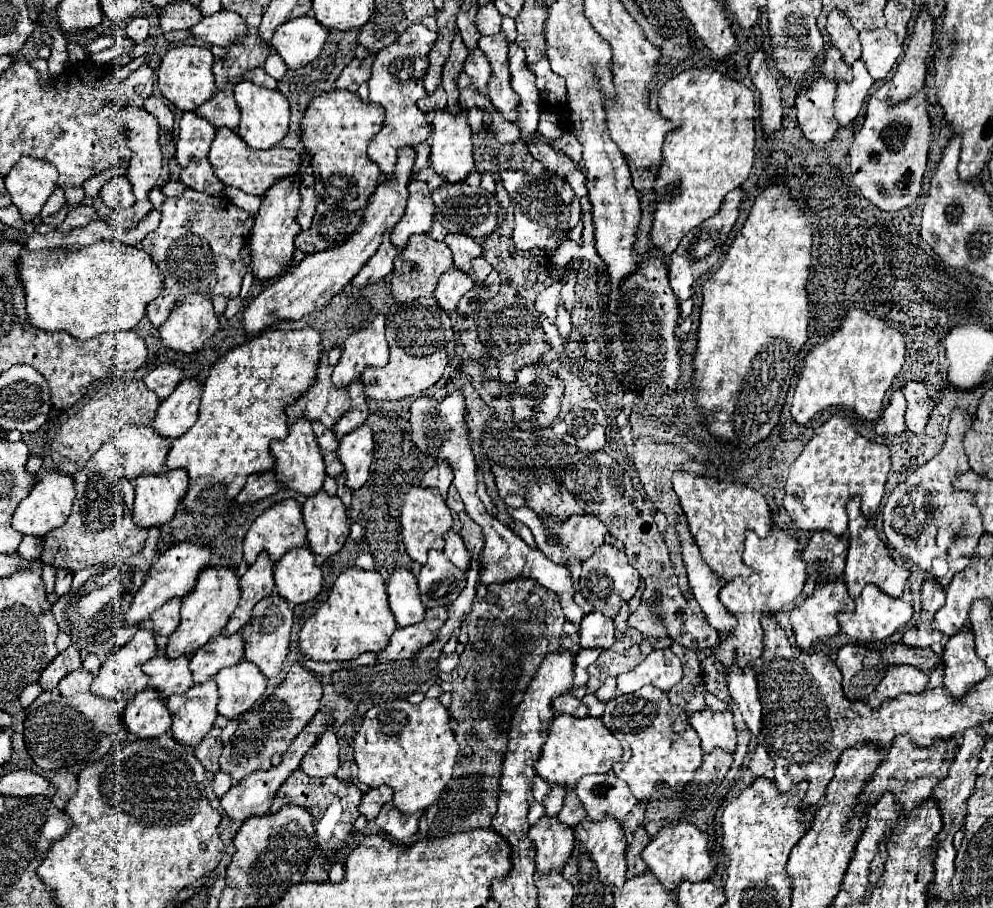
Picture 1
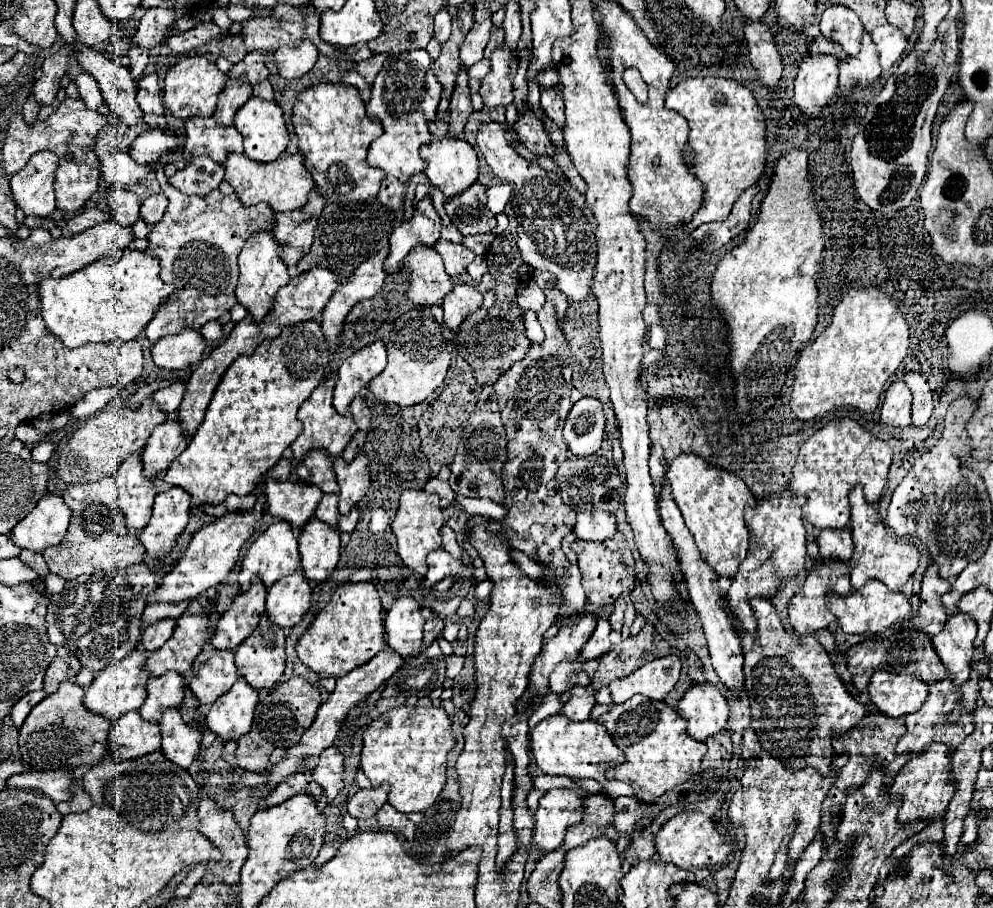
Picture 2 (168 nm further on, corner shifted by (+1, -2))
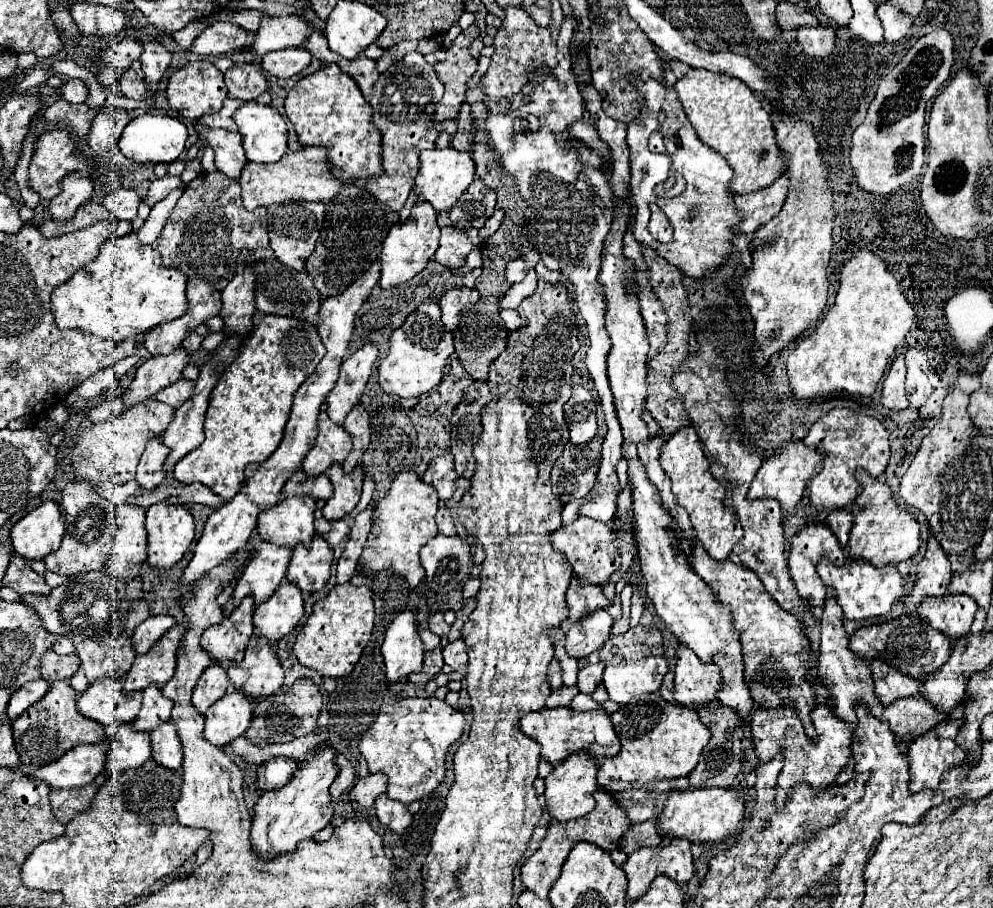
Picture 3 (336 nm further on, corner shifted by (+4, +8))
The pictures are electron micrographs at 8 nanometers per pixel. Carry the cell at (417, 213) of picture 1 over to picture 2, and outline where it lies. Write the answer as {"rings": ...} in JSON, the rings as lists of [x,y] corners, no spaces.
{"rings":[[[426,197],[418,203],[414,209],[414,217],[410,221],[404,221],[396,231],[390,235],[390,253],[384,261],[386,273],[398,273],[404,265],[406,255],[418,247],[434,247],[434,243],[440,239],[440,217],[430,201]]]}

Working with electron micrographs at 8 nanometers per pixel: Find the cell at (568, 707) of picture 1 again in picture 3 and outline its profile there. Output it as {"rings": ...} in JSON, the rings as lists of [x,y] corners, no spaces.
{"rings":[[[591,663],[591,665],[583,667],[577,675],[579,693],[591,695],[597,689],[597,685],[601,683],[601,675],[603,675],[603,665],[601,663]]]}

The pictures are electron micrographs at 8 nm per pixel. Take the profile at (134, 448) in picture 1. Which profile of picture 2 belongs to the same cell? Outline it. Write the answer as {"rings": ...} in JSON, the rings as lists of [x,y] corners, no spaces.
{"rings":[[[132,455],[126,459],[118,477],[116,477],[118,493],[120,493],[120,513],[126,517],[128,529],[142,531],[152,517],[152,503],[156,497],[154,479],[144,479],[142,457]]]}

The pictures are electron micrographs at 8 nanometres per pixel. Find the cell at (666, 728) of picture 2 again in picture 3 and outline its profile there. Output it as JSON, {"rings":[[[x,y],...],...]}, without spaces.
{"rings":[[[635,697],[629,705],[611,713],[611,721],[621,741],[621,751],[617,757],[605,759],[597,773],[599,785],[611,793],[621,791],[625,785],[643,787],[653,781],[687,777],[695,769],[699,755],[711,737],[695,709],[669,705],[665,701],[657,703],[653,697]]]}

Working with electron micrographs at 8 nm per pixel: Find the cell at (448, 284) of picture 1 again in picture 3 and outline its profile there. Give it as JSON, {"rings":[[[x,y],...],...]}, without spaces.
{"rings":[[[461,287],[461,289],[451,289],[447,291],[441,299],[439,299],[439,307],[443,311],[443,325],[445,329],[453,331],[459,325],[459,317],[463,311],[471,309],[479,299],[479,291],[477,289],[469,289],[469,287]]]}

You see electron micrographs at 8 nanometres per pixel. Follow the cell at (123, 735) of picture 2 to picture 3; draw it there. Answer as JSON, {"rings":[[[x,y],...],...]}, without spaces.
{"rings":[[[119,725],[111,737],[111,747],[107,751],[107,775],[121,775],[125,769],[143,765],[151,757],[151,737],[149,733],[135,731],[133,725]]]}

